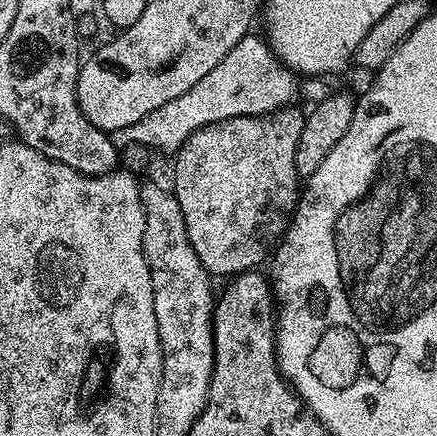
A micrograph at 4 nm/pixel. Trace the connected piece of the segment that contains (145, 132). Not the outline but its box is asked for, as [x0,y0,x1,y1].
[111,32,297,156]

